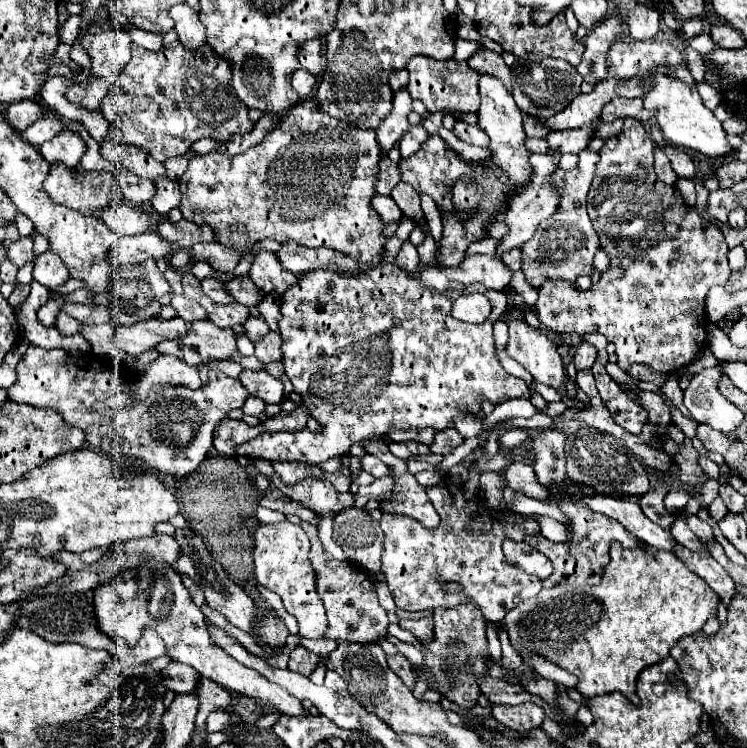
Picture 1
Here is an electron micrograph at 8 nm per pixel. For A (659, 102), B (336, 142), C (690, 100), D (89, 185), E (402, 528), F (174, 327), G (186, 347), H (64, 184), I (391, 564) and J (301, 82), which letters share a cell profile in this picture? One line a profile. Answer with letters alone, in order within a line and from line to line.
A C
B
D H
E I
F
G
J

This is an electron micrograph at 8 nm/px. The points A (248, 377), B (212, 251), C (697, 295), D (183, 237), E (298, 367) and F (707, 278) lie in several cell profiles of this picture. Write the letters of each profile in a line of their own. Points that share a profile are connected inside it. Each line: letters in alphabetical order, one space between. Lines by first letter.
A
B
C F
D
E

